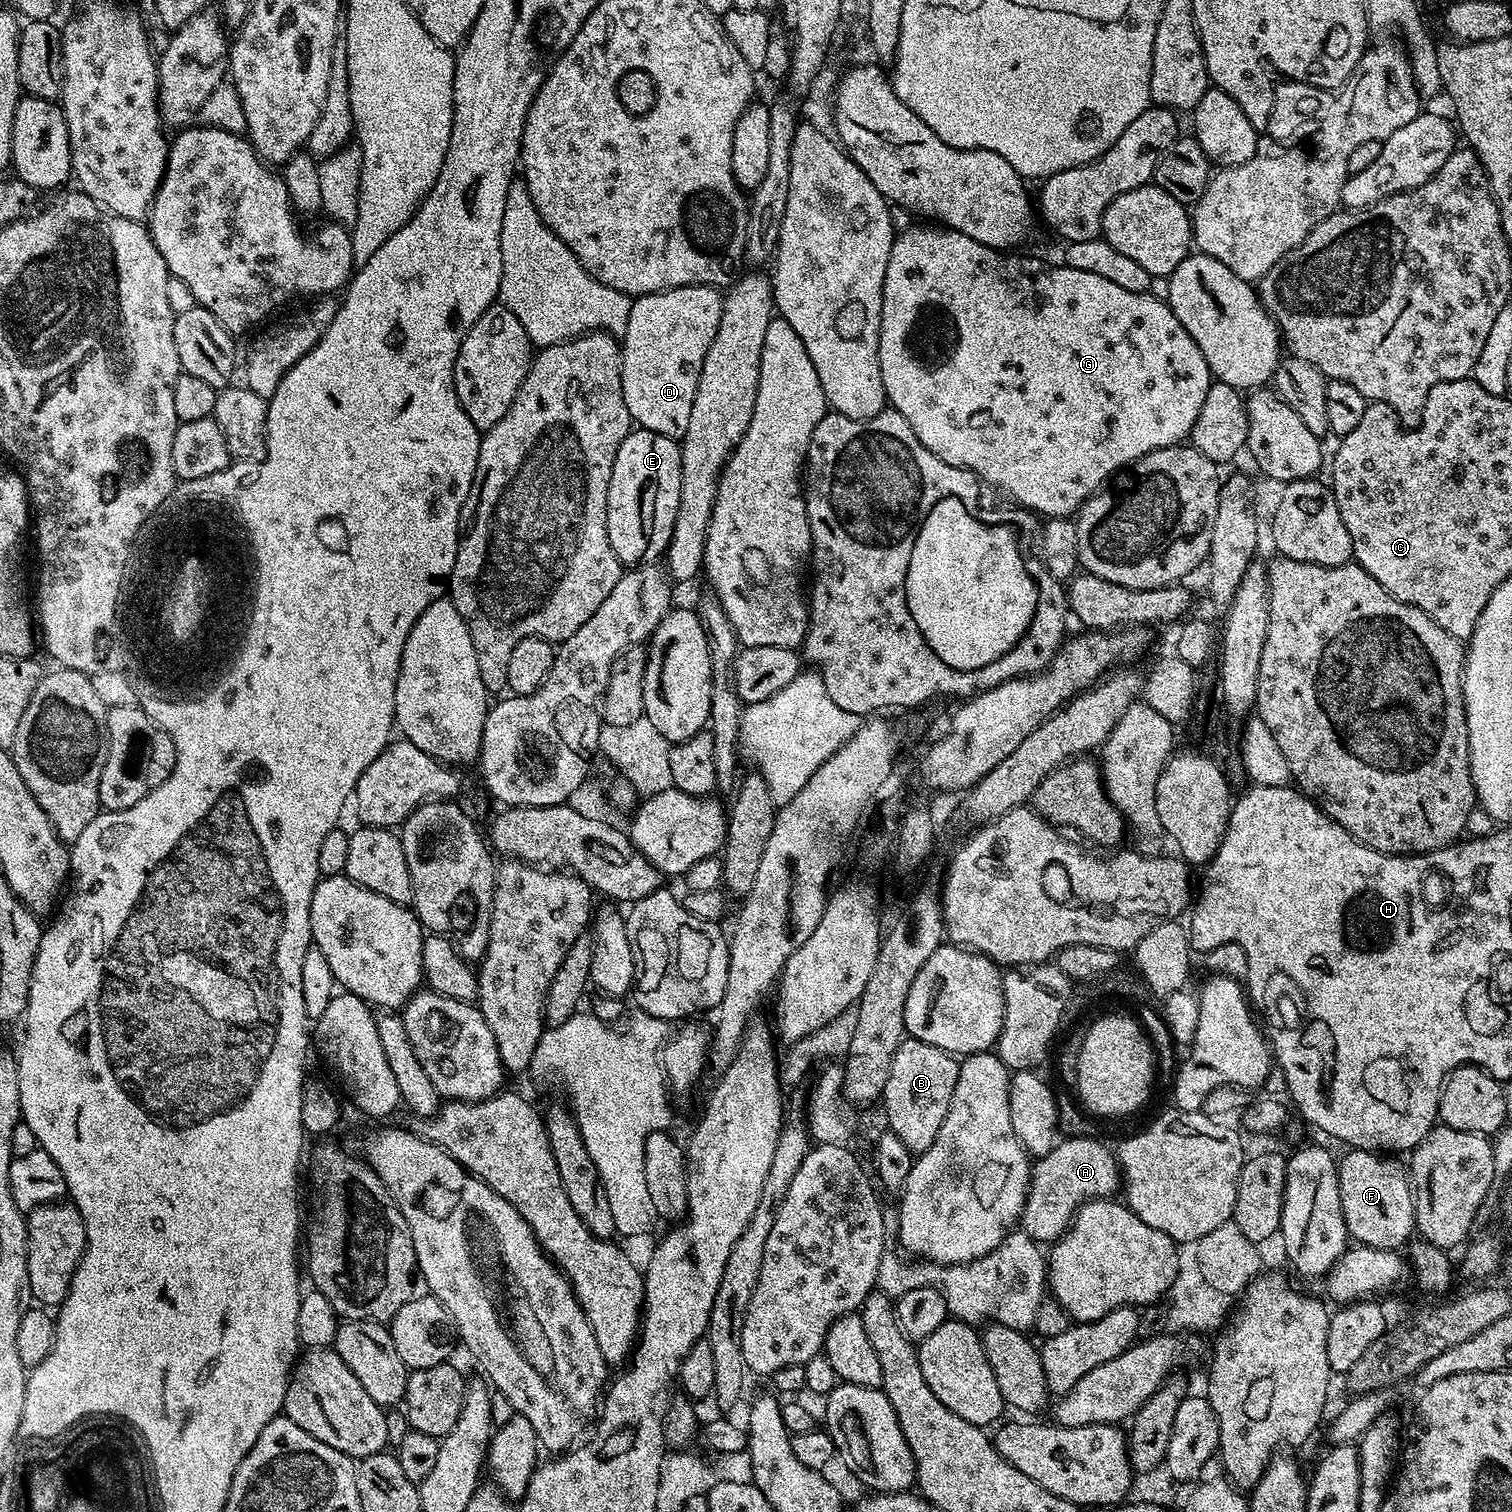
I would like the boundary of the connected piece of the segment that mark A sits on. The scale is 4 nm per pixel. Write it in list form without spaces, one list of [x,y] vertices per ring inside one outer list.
[[[1090,1136],[1061,1139],[1050,1154],[1032,1164],[1032,1180],[1019,1223],[1023,1232],[1037,1242],[1055,1242],[1072,1224],[1080,1207],[1089,1200],[1112,1198],[1121,1187],[1122,1177],[1118,1156],[1100,1141]]]

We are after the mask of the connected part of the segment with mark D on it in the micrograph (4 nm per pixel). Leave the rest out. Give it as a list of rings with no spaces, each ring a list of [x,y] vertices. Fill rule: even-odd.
[[[708,284],[676,287],[633,299],[622,337],[620,377],[623,401],[639,427],[671,440],[683,439],[702,362],[717,333],[722,308],[723,295]]]

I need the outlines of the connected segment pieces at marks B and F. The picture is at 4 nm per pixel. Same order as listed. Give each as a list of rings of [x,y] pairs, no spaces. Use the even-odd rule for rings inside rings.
[[[905,1038],[898,1046],[890,1066],[890,1078],[886,1078],[882,1105],[887,1127],[913,1154],[924,1152],[934,1142],[950,1110],[959,1069],[960,1060],[938,1046],[911,1038]]]
[[[1359,1150],[1345,1153],[1339,1157],[1338,1171],[1342,1214],[1349,1237],[1366,1248],[1403,1249],[1403,1244],[1407,1245],[1416,1232],[1416,1197],[1409,1169],[1388,1154]]]

